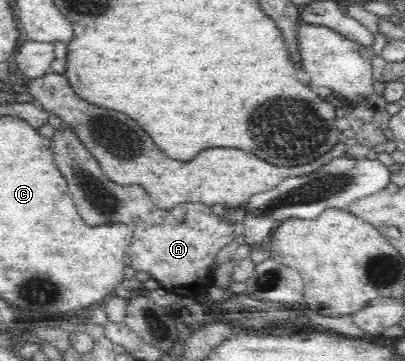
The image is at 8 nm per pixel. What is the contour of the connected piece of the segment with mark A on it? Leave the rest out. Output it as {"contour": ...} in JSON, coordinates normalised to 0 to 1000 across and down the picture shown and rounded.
{"contour":[[[160,343],[119,404],[136,454],[170,510],[185,571],[215,620],[240,626],[259,615],[299,615],[326,632],[323,676],[304,704],[311,737],[373,759],[373,770],[412,809],[479,831],[526,792],[531,712],[585,657],[556,596],[526,590],[516,571],[496,560],[437,565],[422,582],[388,576],[351,515],[304,515],[269,499],[247,471],[235,435]]]}

